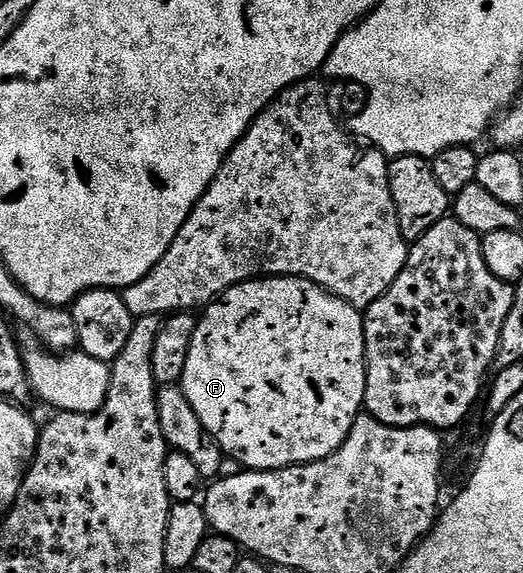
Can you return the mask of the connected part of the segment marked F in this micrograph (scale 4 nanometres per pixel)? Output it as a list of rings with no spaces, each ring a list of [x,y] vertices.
[[[267,276],[257,280],[245,280],[244,283],[237,284],[234,288],[227,288],[217,300],[211,300],[201,313],[198,325],[196,326],[196,334],[192,338],[192,350],[188,350],[188,362],[184,365],[184,374],[180,381],[181,390],[188,398],[188,402],[192,402],[192,410],[196,410],[196,418],[200,418],[200,422],[204,422],[204,430],[208,430],[208,434],[220,445],[223,453],[229,459],[231,456],[238,463],[238,466],[241,466],[243,469],[252,472],[271,472],[272,470],[295,468],[298,464],[311,464],[317,460],[323,460],[328,458],[328,454],[340,450],[340,446],[348,438],[348,434],[352,430],[355,418],[363,411],[366,402],[366,343],[364,342],[363,319],[363,313],[359,309],[352,307],[352,305],[344,302],[338,296],[333,296],[331,292],[327,292],[320,285],[313,284],[310,280],[301,280],[299,276]]]

